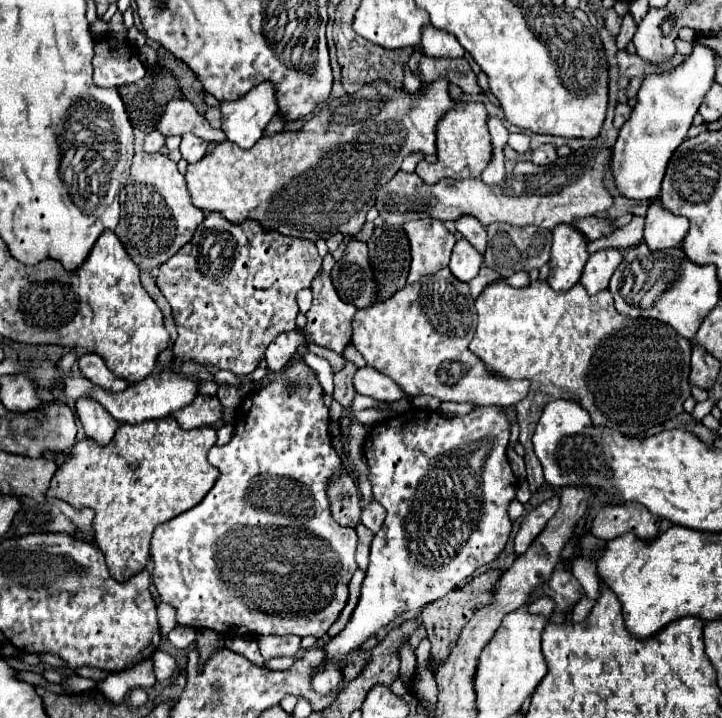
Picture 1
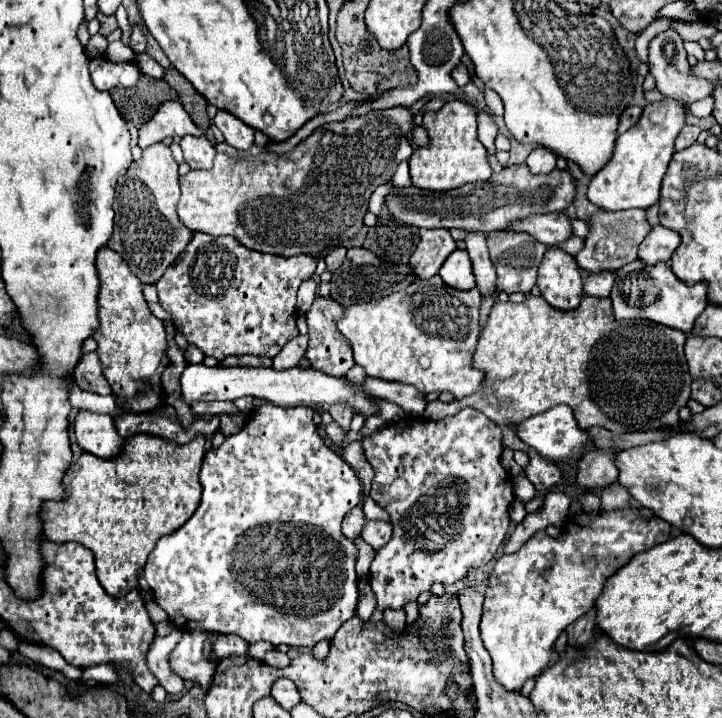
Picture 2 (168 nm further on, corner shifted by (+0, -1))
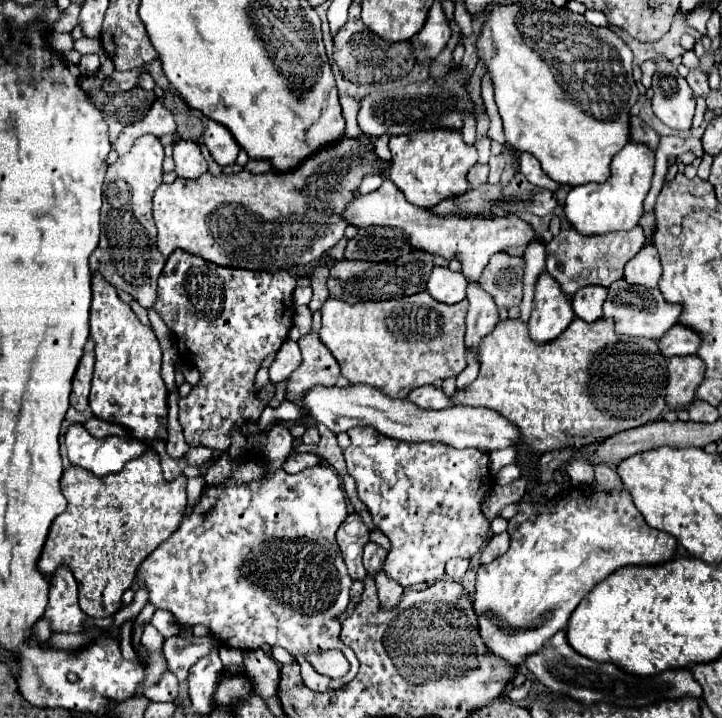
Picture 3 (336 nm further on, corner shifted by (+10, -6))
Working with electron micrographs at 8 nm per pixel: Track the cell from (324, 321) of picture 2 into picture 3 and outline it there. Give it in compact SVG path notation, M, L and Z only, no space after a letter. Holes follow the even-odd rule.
M308 332L298 344L302 350L302 364L286 382L286 400L298 404L302 414L308 414L308 408L302 402L304 394L314 386L334 386L340 368L334 356L330 356L330 350L318 340L318 334Z

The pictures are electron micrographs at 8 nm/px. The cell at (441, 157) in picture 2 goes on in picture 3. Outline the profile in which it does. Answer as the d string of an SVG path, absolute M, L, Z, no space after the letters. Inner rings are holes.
M414 132L414 136L390 138L392 168L388 178L404 192L406 200L420 208L434 208L442 200L456 198L468 192L466 174L476 164L476 148L466 146L462 134L450 132Z

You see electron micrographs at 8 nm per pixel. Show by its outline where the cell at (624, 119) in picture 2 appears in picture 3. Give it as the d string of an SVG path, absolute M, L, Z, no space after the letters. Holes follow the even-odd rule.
M636 116L630 118L630 136L632 136L634 142L642 142L642 144L650 146L652 150L658 148L660 136L658 136L646 122L642 122L642 120L636 118Z

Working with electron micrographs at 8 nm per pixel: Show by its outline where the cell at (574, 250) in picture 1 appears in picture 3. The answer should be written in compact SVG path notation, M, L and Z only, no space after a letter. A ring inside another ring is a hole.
M546 272L540 274L536 282L532 316L528 322L530 338L536 344L548 344L568 328L572 318L574 312L570 300L558 292L558 286L550 280L550 276L546 276Z

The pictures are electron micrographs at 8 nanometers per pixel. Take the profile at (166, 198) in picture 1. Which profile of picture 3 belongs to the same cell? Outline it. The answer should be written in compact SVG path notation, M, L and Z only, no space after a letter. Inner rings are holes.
M144 134L140 136L128 154L120 156L110 168L106 182L114 182L114 186L104 184L104 204L100 216L100 244L90 256L90 270L100 272L114 288L126 290L140 306L154 308L156 302L156 282L162 274L166 258L154 248L156 228L152 220L152 194L162 184L162 160L164 150L156 136ZM122 180L122 186L116 184ZM106 196L112 196L106 200Z

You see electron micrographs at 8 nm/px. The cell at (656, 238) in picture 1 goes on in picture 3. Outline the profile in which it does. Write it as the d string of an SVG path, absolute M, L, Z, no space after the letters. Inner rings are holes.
M654 244L642 248L624 268L624 280L630 286L644 286L644 288L654 288L660 280L660 260L658 260L658 250Z

